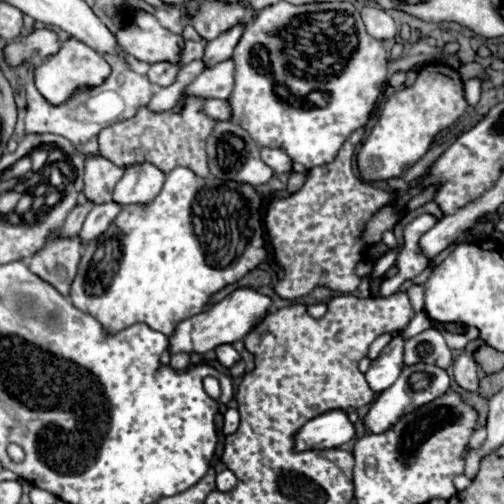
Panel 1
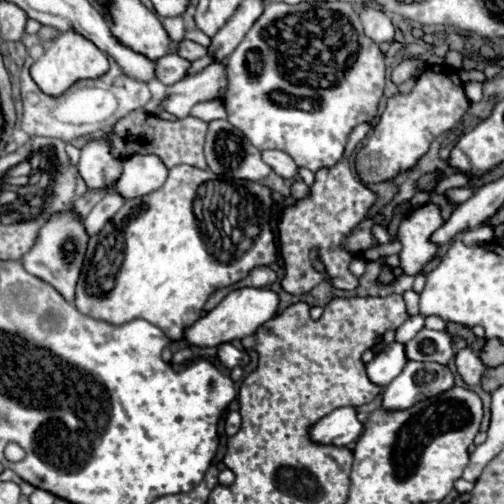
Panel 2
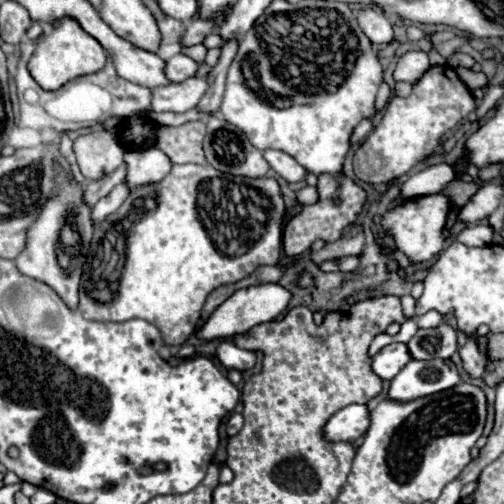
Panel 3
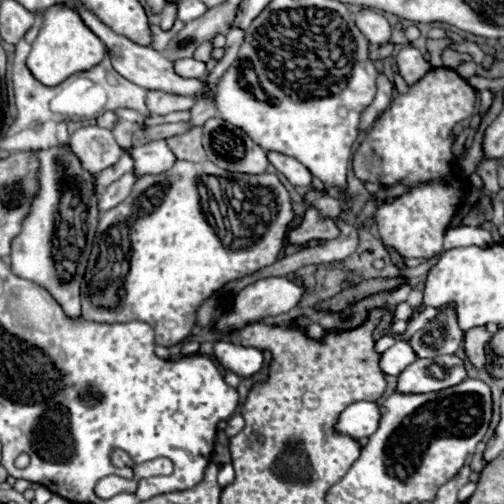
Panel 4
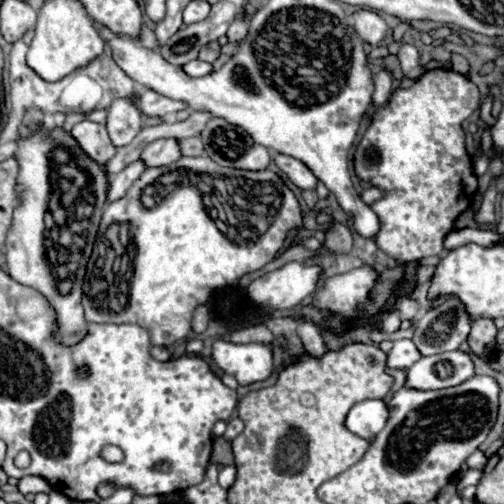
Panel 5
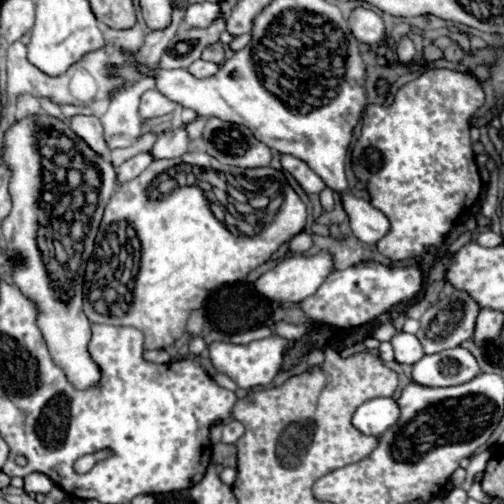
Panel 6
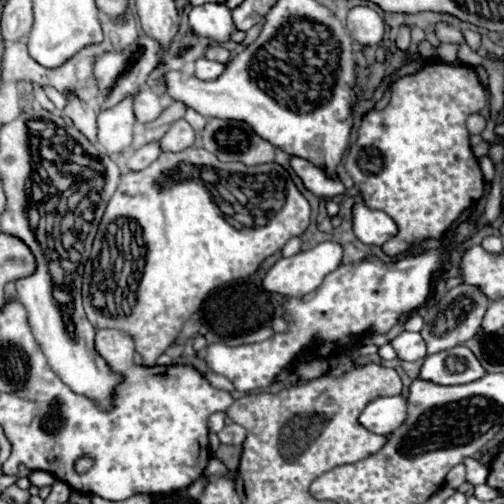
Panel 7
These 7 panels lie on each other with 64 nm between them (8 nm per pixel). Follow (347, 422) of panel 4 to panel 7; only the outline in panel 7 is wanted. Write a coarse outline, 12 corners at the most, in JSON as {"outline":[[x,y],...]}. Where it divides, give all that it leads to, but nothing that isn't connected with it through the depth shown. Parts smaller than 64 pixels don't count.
{"outline":[[404,396],[372,400],[358,422],[388,436],[406,416]]}

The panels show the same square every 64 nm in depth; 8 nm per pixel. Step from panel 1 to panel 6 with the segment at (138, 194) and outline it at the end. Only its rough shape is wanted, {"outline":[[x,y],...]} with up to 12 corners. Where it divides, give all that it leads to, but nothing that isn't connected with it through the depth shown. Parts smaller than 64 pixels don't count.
{"outline":[[182,126],[162,134],[150,154],[170,160],[188,152]]}

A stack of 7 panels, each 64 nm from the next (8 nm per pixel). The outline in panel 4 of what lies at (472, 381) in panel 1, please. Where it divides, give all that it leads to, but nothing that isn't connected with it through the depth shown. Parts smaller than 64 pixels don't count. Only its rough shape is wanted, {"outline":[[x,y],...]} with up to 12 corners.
{"outline":[[472,328],[464,336],[466,360],[482,370],[486,364],[484,346],[490,334]]}

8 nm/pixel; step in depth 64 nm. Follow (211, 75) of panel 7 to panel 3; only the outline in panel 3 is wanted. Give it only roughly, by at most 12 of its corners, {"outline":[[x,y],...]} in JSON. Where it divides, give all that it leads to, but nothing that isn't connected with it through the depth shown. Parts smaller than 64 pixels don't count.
{"outline":[[184,54],[166,60],[164,74],[170,82],[186,80],[198,62]]}

